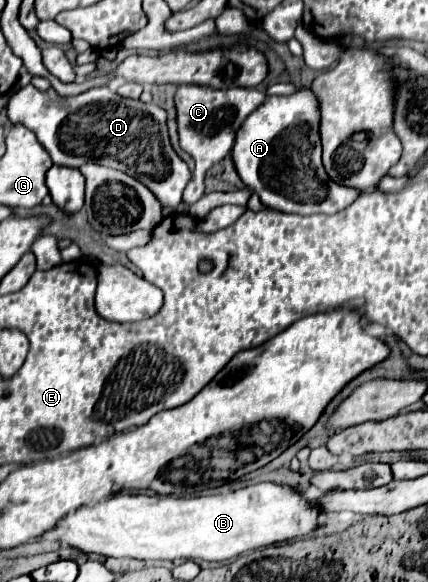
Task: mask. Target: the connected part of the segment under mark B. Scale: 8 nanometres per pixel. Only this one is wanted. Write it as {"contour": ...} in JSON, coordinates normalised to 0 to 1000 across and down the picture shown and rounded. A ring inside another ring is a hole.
{"contour":[[[596,832],[577,838],[558,838],[512,852],[458,852],[435,856],[409,851],[371,851],[350,844],[306,849],[273,845],[255,859],[227,863],[213,869],[189,869],[175,880],[161,880],[152,890],[133,897],[133,911],[143,911],[138,931],[180,942],[199,952],[231,952],[259,959],[320,959],[320,962],[488,962],[488,966],[526,966],[554,959],[558,952],[596,942],[614,942],[629,935],[647,935],[661,928],[680,928],[694,921],[713,921],[741,907],[741,873],[722,866],[694,842],[661,832]]]}

